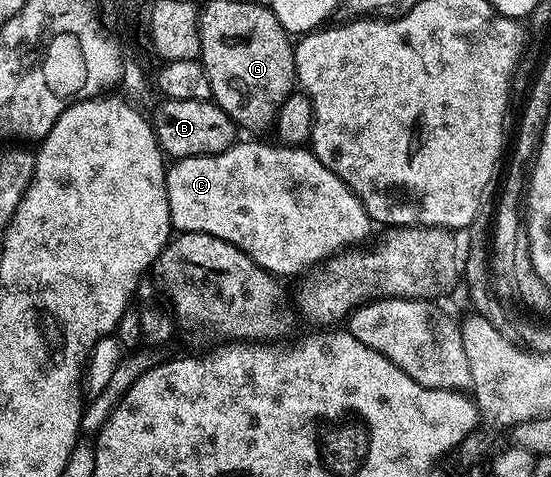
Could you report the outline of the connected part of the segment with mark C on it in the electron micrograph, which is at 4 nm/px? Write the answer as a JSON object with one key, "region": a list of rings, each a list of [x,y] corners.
{"region":[[[241,139],[219,155],[174,160],[165,174],[169,219],[174,230],[218,237],[244,251],[256,265],[278,278],[296,278],[318,263],[365,243],[361,241],[368,239],[375,223],[347,183],[308,148],[272,144]]]}

